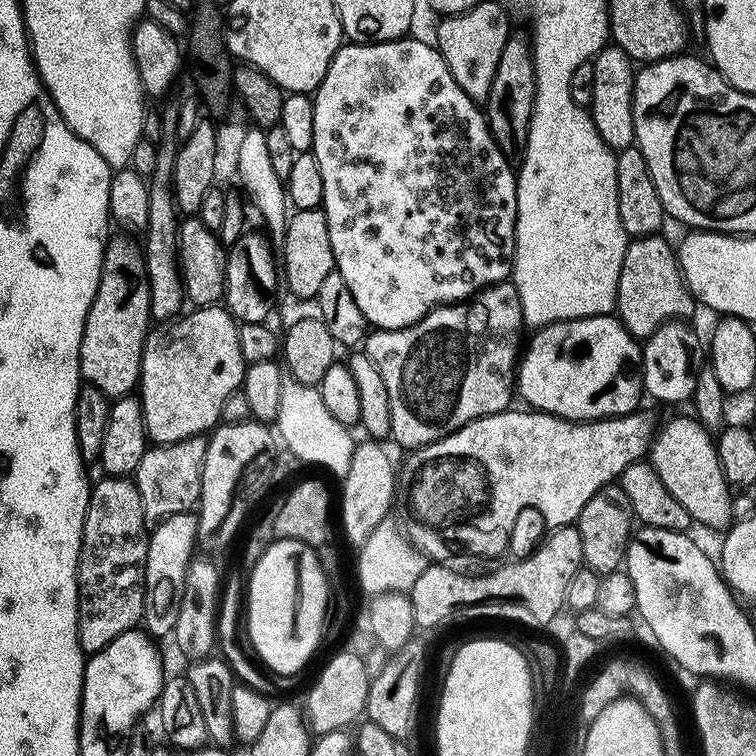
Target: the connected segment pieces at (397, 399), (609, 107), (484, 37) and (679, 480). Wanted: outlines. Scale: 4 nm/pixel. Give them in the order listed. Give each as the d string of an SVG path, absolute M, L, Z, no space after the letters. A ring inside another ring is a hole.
M505 282L489 289L471 305L472 313L469 316L468 311L467 307L441 308L429 313L419 328L411 324L389 332L372 328L364 333L362 351L382 374L386 386L392 415L391 431L395 438L397 436L402 443L409 444L412 450L430 446L441 434L457 432L475 420L496 412L507 412L515 405L512 404L516 400L512 359L516 356L516 339L520 336L520 328L525 327L522 298L515 283ZM448 320L456 320L457 332L448 332Z
M609 38L592 55L594 68L593 100L590 107L594 122L613 146L631 144L636 138L636 83L639 69L635 58L619 38Z
M475 10L467 16L449 23L444 29L444 37L438 43L438 51L446 70L466 90L466 94L483 98L490 86L490 78L498 66L500 57L505 51L504 36L505 29L498 19L497 13L492 10Z
M685 418L669 423L658 440L658 463L664 471L664 477L670 482L673 495L686 507L689 519L710 528L722 528L727 524L732 510L730 492L735 493L738 487L734 482L730 482L725 472L715 431L706 428L697 418Z

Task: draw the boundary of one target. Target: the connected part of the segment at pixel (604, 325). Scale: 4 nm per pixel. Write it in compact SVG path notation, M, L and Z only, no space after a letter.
M603 312L602 314L590 314L580 316L576 320L563 320L557 324L551 324L548 328L539 333L536 345L532 348L532 357L528 360L528 384L532 387L532 392L541 400L545 409L553 412L565 412L567 416L605 416L611 412L621 412L630 406L634 406L646 395L646 381L644 378L644 359L642 358L642 340L630 326L626 326L620 321L620 317L615 314Z

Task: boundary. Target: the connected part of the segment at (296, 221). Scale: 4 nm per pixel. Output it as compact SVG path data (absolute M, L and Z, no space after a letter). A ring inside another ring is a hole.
M297 208L293 211L290 222L282 230L280 257L284 263L283 295L287 299L289 296L296 306L311 305L334 272L334 250L330 250L330 234L326 234L324 213L320 208Z

